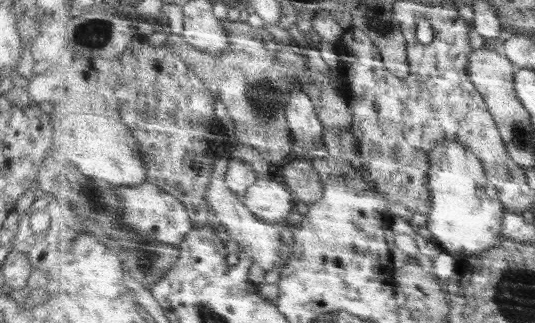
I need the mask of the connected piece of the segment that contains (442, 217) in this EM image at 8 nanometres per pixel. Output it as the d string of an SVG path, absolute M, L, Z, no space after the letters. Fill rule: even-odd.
M458 142L451 143L443 143L443 145L439 145L439 148L433 149L431 151L431 194L433 194L432 199L432 208L428 213L428 229L432 232L433 237L436 241L441 245L443 243L443 247L447 247L447 251L450 253L466 253L466 254L481 254L486 251L486 249L497 248L498 243L505 238L504 233L504 217L508 212L506 205L503 205L502 195L499 194L497 187L490 181L489 174L486 170L486 165L483 164L483 161L473 152L470 151L465 145L462 145Z

